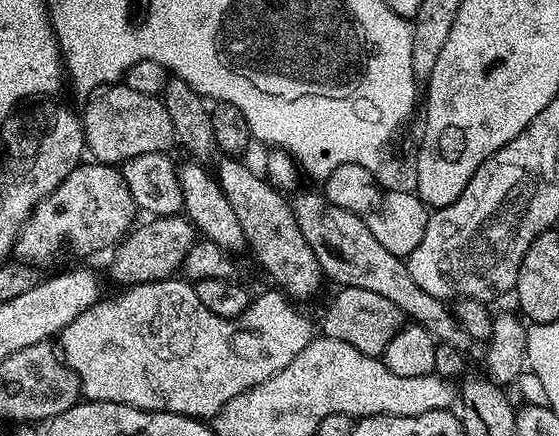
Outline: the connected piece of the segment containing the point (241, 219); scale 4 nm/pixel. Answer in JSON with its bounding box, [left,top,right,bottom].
[216,158,325,301]

